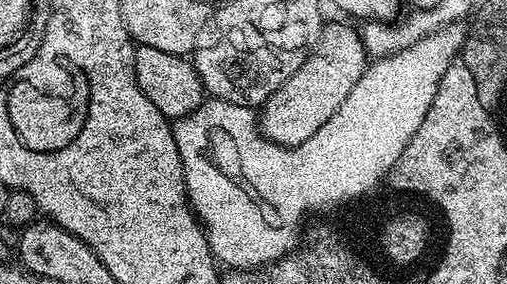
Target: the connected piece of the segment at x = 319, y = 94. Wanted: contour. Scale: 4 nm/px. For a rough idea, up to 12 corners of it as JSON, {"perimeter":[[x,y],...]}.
{"perimeter":[[358,27],[321,38],[261,106],[263,135],[309,142],[367,71]]}

